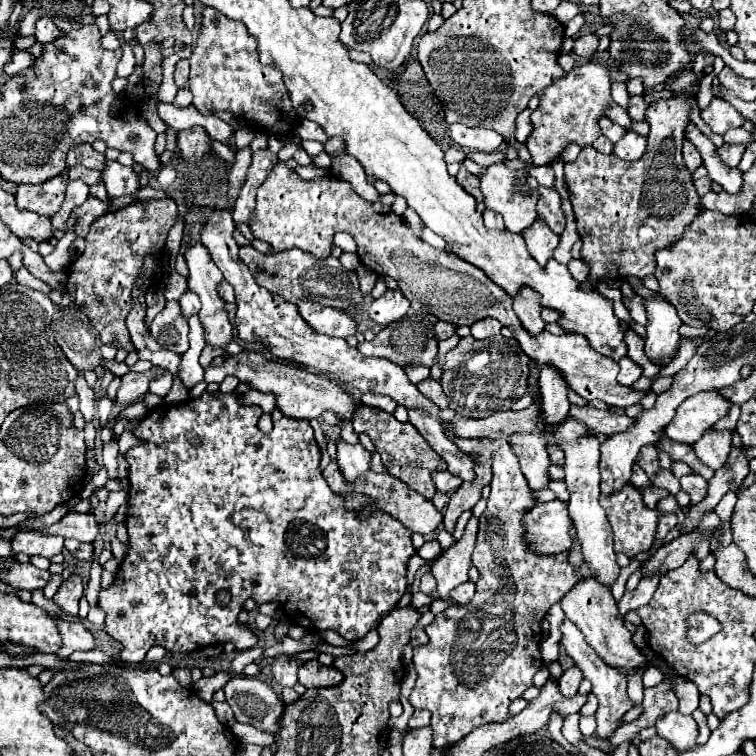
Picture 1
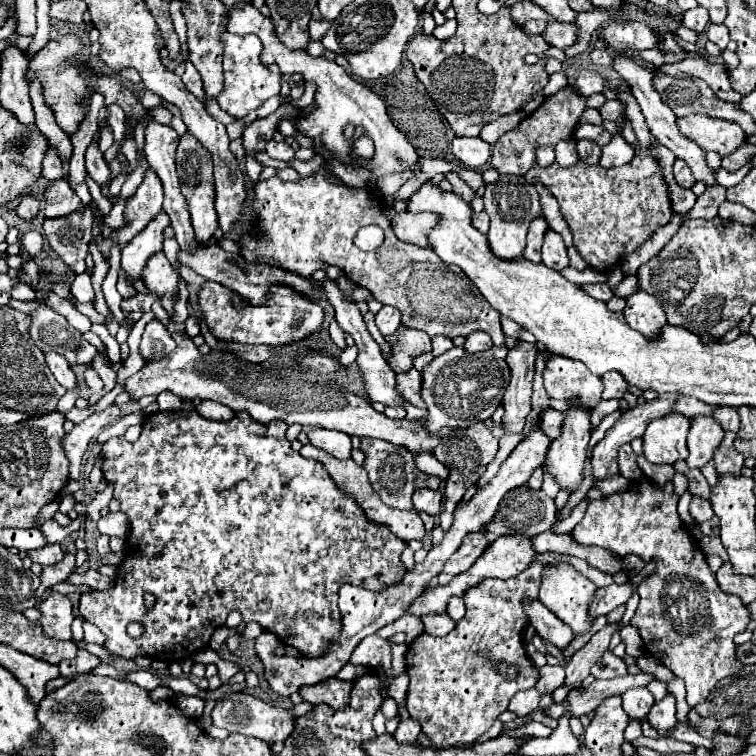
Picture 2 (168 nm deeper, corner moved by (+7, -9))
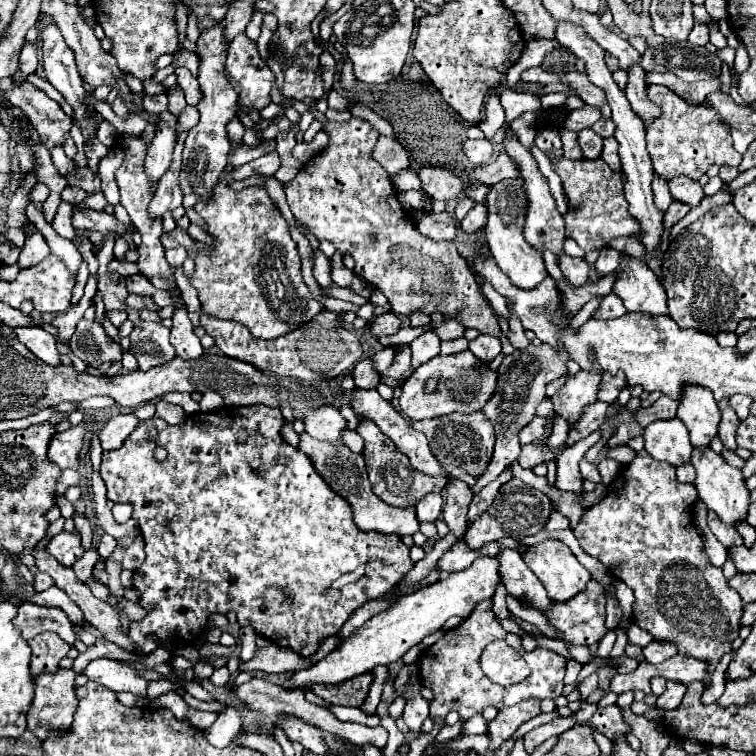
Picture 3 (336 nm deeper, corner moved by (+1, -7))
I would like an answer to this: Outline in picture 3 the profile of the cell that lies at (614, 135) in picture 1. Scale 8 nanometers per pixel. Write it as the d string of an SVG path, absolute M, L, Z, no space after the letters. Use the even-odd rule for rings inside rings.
M597 120L593 126L591 126L599 136L603 136L603 138L611 138L613 136L613 130L615 130L615 124L613 124L613 120Z

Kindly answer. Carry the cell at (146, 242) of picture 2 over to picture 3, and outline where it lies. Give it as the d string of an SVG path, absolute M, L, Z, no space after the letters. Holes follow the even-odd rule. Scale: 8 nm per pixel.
M183 132L175 144L175 152L173 152L173 164L167 170L167 174L159 180L155 196L149 204L149 216L155 218L163 218L165 212L175 210L177 206L181 206L183 200L183 192L179 188L179 170L181 170L181 152L183 152L183 142L185 142L187 132Z

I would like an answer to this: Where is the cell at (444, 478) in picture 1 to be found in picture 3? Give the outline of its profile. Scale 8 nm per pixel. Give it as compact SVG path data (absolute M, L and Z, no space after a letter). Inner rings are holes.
M427 494L423 496L423 500L417 502L417 518L419 522L435 522L441 514L441 506L443 506L443 498L441 494Z

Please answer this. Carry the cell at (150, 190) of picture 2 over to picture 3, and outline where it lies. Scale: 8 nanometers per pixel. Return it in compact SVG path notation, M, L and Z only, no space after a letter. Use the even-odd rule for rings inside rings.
M165 110L161 114L161 120L163 120L163 126L157 130L153 142L149 144L147 158L145 158L145 172L153 186L163 178L163 172L167 172L167 168L171 166L171 152L177 138L175 134L177 118L171 116L169 110Z

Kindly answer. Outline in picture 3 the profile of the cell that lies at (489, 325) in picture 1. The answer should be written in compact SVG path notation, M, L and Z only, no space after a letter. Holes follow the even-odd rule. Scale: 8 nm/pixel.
M479 334L473 342L469 342L469 350L483 362L491 362L501 352L501 340L495 336Z

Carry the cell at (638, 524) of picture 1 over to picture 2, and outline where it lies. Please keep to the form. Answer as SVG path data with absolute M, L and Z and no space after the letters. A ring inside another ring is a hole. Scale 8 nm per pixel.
M643 476L641 480L631 482L625 492L611 494L601 500L591 500L583 520L573 530L573 540L583 546L599 546L611 550L615 556L621 558L627 554L635 554L643 562L657 562L657 568L639 584L641 602L635 616L631 618L631 626L639 630L645 642L645 652L657 658L663 666L667 666L677 678L685 682L687 704L697 706L705 702L705 698L721 678L739 672L741 662L737 662L735 656L733 636L743 632L751 618L741 598L729 596L719 588L715 574L705 562L705 554L701 552L697 542L693 542L691 532L677 514L677 500L679 498L675 496L671 482L659 486L651 478Z

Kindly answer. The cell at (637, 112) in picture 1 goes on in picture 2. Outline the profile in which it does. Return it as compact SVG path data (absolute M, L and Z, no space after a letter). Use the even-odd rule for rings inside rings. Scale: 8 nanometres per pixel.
M611 98L611 100L607 100L601 108L599 108L599 114L603 116L603 120L617 120L617 118L621 118L623 116L623 110L621 110L621 102L617 102L615 98Z

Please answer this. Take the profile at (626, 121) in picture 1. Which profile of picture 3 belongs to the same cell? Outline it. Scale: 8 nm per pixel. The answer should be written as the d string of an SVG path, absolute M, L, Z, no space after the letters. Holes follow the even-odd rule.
M583 106L583 108L579 108L579 110L573 110L571 116L565 118L565 128L567 128L567 130L581 132L581 130L585 130L585 128L591 128L599 118L601 118L601 110L599 110L599 108Z

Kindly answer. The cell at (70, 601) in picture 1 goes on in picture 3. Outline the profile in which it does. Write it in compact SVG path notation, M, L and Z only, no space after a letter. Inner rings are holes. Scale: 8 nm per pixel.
M41 632L29 640L33 650L31 654L31 672L41 674L45 670L53 672L59 666L59 660L69 652L69 644L55 632Z

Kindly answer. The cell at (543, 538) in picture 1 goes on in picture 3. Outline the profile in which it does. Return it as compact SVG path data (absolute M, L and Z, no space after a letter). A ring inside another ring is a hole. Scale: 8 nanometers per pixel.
M479 556L469 568L461 572L451 572L445 580L429 584L417 592L411 592L399 598L393 608L373 616L363 628L359 628L353 636L343 640L333 652L329 652L323 660L313 664L307 670L297 670L291 680L283 684L283 688L303 688L305 684L311 688L313 684L339 684L353 676L371 672L377 664L391 664L399 660L409 648L419 644L427 634L443 628L443 624L451 616L467 618L477 602L483 598L491 598L501 584L499 576L499 558L497 556Z

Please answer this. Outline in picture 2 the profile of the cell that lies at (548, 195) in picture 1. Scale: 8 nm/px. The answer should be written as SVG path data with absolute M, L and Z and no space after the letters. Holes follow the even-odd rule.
M549 230L549 234L545 236L545 242L543 242L543 252L541 252L541 262L559 272L563 270L565 266L569 266L569 256L567 256L567 250L565 250L565 244L563 244L563 238L559 234L555 234L553 230Z

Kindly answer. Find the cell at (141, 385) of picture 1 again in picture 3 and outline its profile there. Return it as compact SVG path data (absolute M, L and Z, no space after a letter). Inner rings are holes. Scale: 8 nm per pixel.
M93 418L83 420L81 424L69 428L67 432L59 432L51 438L49 444L49 460L53 460L61 468L79 470L79 454L85 442L85 436L93 428Z

